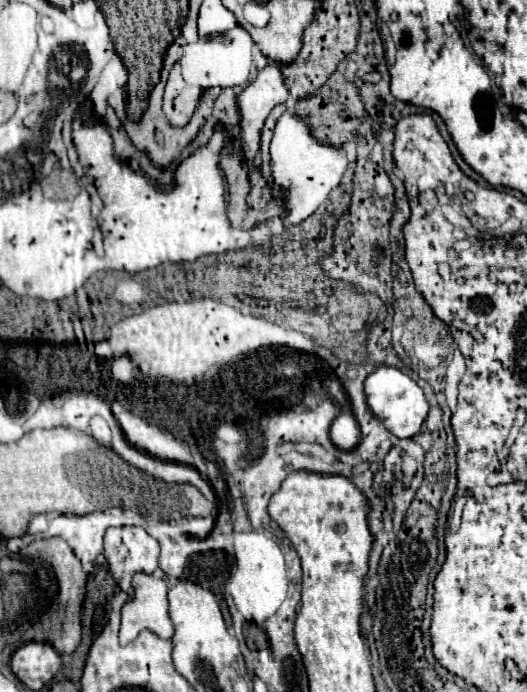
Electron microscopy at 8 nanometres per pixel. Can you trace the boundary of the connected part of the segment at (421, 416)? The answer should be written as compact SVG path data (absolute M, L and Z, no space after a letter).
M378 365L364 381L364 393L366 403L372 409L374 417L384 423L384 427L394 433L396 437L414 437L428 415L428 401L422 393L422 389L412 381L406 373L402 373L398 367Z

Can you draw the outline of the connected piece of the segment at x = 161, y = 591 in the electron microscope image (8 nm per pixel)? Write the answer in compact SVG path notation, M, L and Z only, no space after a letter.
M136 573L132 587L134 597L122 609L120 643L126 645L134 641L142 629L156 633L160 639L170 639L174 627L168 617L166 581L148 573Z

